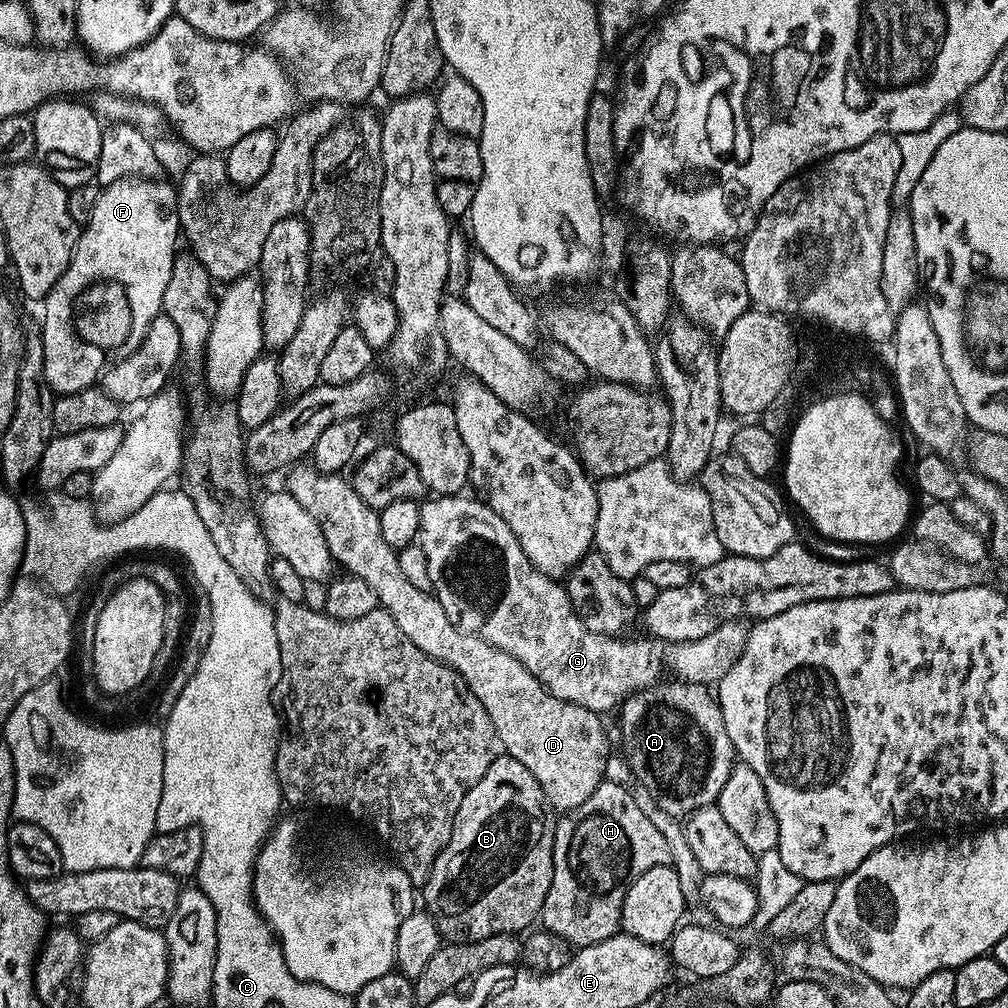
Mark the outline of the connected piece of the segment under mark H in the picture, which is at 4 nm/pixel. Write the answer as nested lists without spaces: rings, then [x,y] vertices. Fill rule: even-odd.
[[[600,784],[582,806],[561,816],[554,834],[554,878],[538,920],[553,937],[576,944],[572,946],[602,942],[621,931],[622,902],[629,884],[650,866],[669,863],[670,848],[642,814],[633,793],[620,784]]]

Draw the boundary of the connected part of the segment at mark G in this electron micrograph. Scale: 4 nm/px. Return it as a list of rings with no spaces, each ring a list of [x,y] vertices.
[[[468,494],[436,496],[435,498],[428,499],[425,499],[423,503],[420,504],[420,535],[418,537],[418,543],[420,549],[426,554],[426,566],[430,566],[430,582],[434,589],[434,595],[438,602],[442,602],[442,610],[446,614],[446,618],[450,618],[450,622],[454,622],[454,626],[458,626],[458,630],[462,630],[466,634],[474,634],[478,638],[490,642],[490,646],[494,646],[498,650],[510,654],[510,658],[522,662],[522,666],[526,666],[529,674],[536,678],[547,692],[554,694],[554,698],[562,698],[566,702],[574,702],[578,706],[586,706],[586,710],[590,710],[591,712],[599,712],[601,714],[607,714],[607,712],[615,713],[620,705],[623,704],[624,701],[629,700],[636,692],[642,692],[646,688],[653,687],[653,685],[663,677],[660,675],[664,672],[664,664],[672,671],[671,675],[675,677],[675,679],[683,680],[686,684],[715,686],[719,684],[721,678],[724,677],[726,670],[730,670],[730,666],[734,666],[734,662],[742,654],[742,650],[746,646],[749,629],[745,626],[743,627],[743,623],[741,623],[740,620],[731,620],[722,626],[718,626],[718,630],[710,630],[710,634],[706,634],[706,638],[698,638],[690,642],[678,642],[677,644],[669,644],[655,638],[620,640],[624,638],[603,636],[597,632],[592,632],[584,625],[579,614],[574,610],[574,606],[568,597],[567,587],[565,587],[559,579],[542,574],[532,565],[530,558],[526,558],[526,550],[522,550],[518,538],[514,538],[514,530],[510,530],[510,526],[506,526],[506,522],[502,522],[502,518],[498,514],[494,514],[494,510],[489,504],[485,504],[484,501],[479,498],[473,498],[473,500],[471,500]]]

